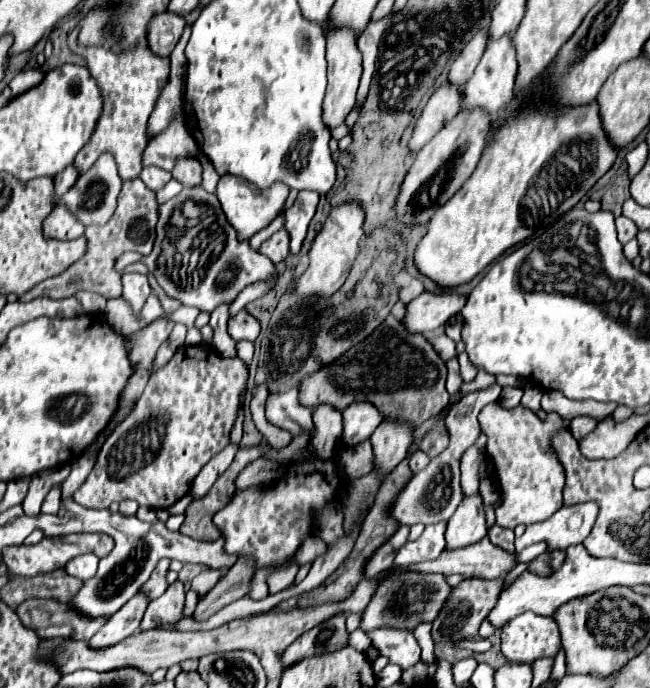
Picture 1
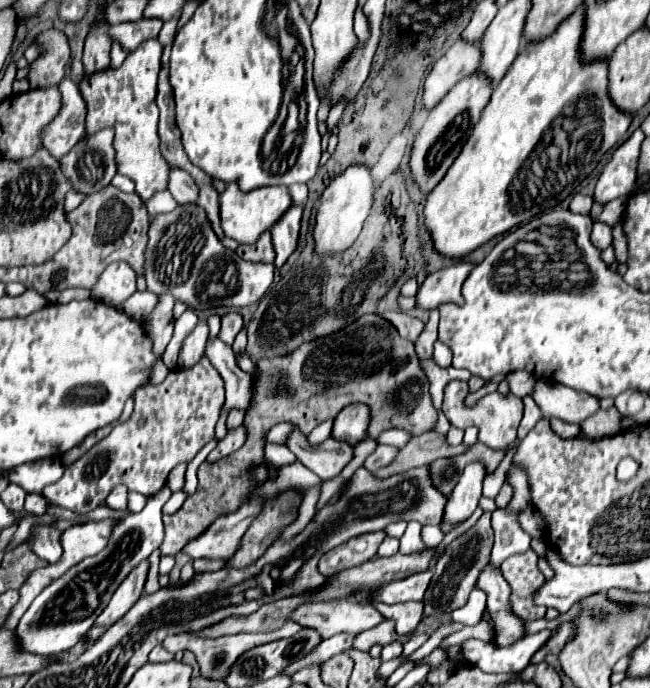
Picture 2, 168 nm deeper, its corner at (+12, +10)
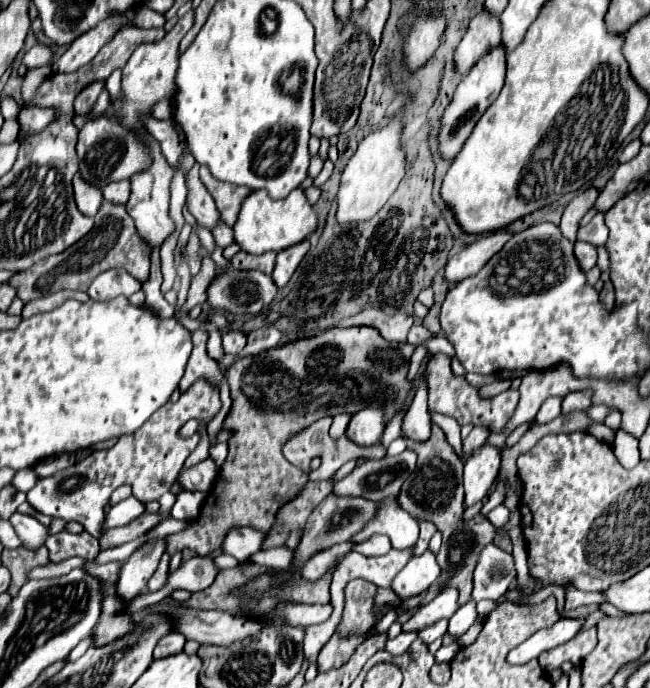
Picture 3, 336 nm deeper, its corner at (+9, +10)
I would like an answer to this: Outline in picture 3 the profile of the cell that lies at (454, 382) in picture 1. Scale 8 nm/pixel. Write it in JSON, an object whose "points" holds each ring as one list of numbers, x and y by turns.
{"points":[[415,324,413,328,411,328,411,332,409,332,409,342,411,344,425,344,427,340,433,340,435,338,435,334,433,332,429,332,425,326,421,326,421,324]]}

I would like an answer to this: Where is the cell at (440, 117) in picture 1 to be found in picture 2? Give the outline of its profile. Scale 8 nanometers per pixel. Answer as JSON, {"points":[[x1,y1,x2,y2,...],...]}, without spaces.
{"points":[[462,36,434,64,424,82,424,106,434,108,454,84,476,72,480,66,480,42,468,42]]}

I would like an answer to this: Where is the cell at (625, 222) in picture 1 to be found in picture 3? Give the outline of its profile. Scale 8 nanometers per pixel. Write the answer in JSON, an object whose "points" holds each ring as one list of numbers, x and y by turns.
{"points":[[575,242,575,256,579,260,579,266,585,268,593,268,595,262,595,254,597,254,597,246,589,244,589,242]]}

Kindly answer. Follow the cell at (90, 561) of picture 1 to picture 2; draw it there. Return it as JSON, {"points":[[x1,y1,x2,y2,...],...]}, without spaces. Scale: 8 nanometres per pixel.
{"points":[[34,524,30,534,32,534,32,552,50,564,56,564,62,556,62,546,60,546,62,532,52,526]]}

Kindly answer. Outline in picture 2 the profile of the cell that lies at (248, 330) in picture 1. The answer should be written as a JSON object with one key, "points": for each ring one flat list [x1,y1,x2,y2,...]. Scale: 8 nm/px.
{"points":[[230,312,230,314,222,316,222,328,220,328,220,334,218,334,218,338,220,338,224,344,232,346,234,338,236,338,236,334,240,332,240,328,242,328,242,326,244,326,244,320,242,320,242,316,238,316,238,314]]}

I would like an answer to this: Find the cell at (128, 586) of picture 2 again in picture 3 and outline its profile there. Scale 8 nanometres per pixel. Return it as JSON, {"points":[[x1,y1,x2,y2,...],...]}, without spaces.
{"points":[[157,538,143,544,139,550,131,554,131,558,121,566,119,584,115,588,121,602,131,602,137,594,145,590,149,578,157,570,163,552,165,552,165,540]]}

